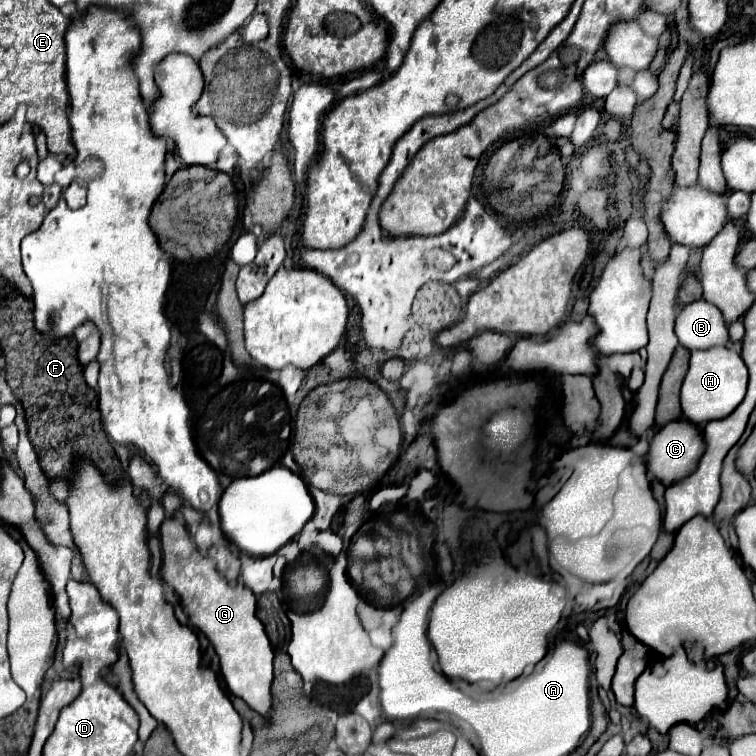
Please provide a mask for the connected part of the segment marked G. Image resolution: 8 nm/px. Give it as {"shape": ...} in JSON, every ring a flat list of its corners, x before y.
{"shape":[[169,516,163,520,161,530,161,546,163,546,163,580,181,596,181,602,185,606,185,612,189,616,189,622,193,626,197,626,213,644,217,656,219,656,219,666,221,666,221,676,229,688,229,692,233,696,243,698,255,712,259,712,261,716,269,718,269,708,271,708,271,682,273,682,273,646,265,634,265,626,261,624,261,620,257,618,257,598,255,594,239,580,229,582,225,576,221,576,217,572,217,566,213,564,211,558,205,558,199,548,195,546,185,522,177,516]]}

